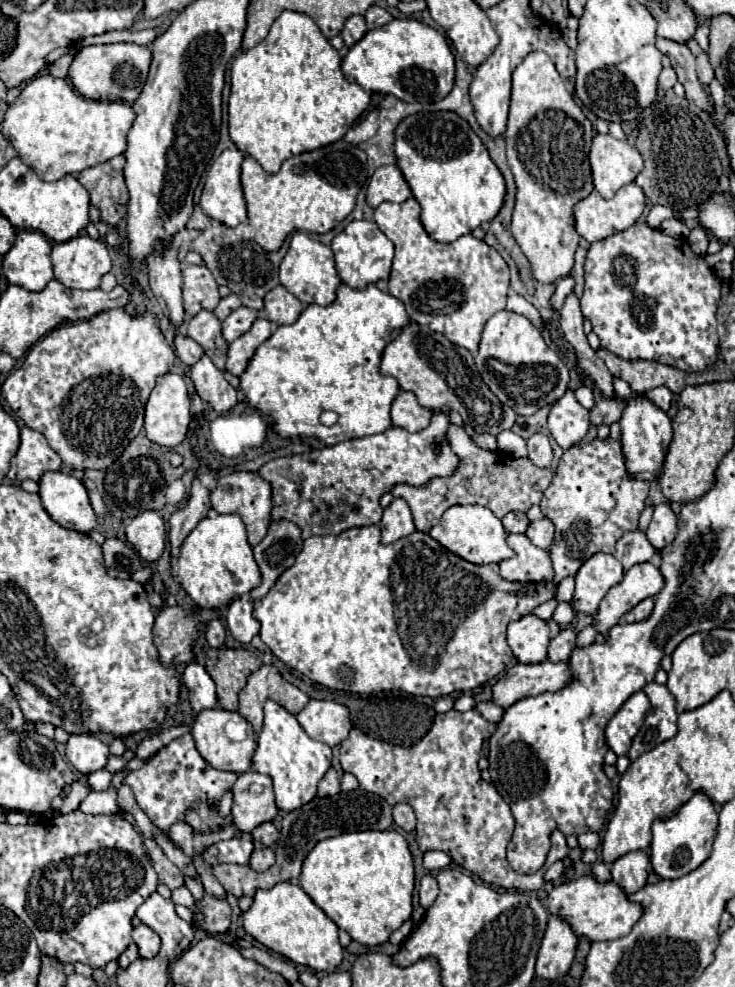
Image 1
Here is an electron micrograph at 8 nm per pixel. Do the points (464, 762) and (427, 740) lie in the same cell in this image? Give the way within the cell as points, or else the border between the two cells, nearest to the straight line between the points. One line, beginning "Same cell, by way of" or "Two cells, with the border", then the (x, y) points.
Same cell, by way of (468, 760), (457, 748), (449, 736)

